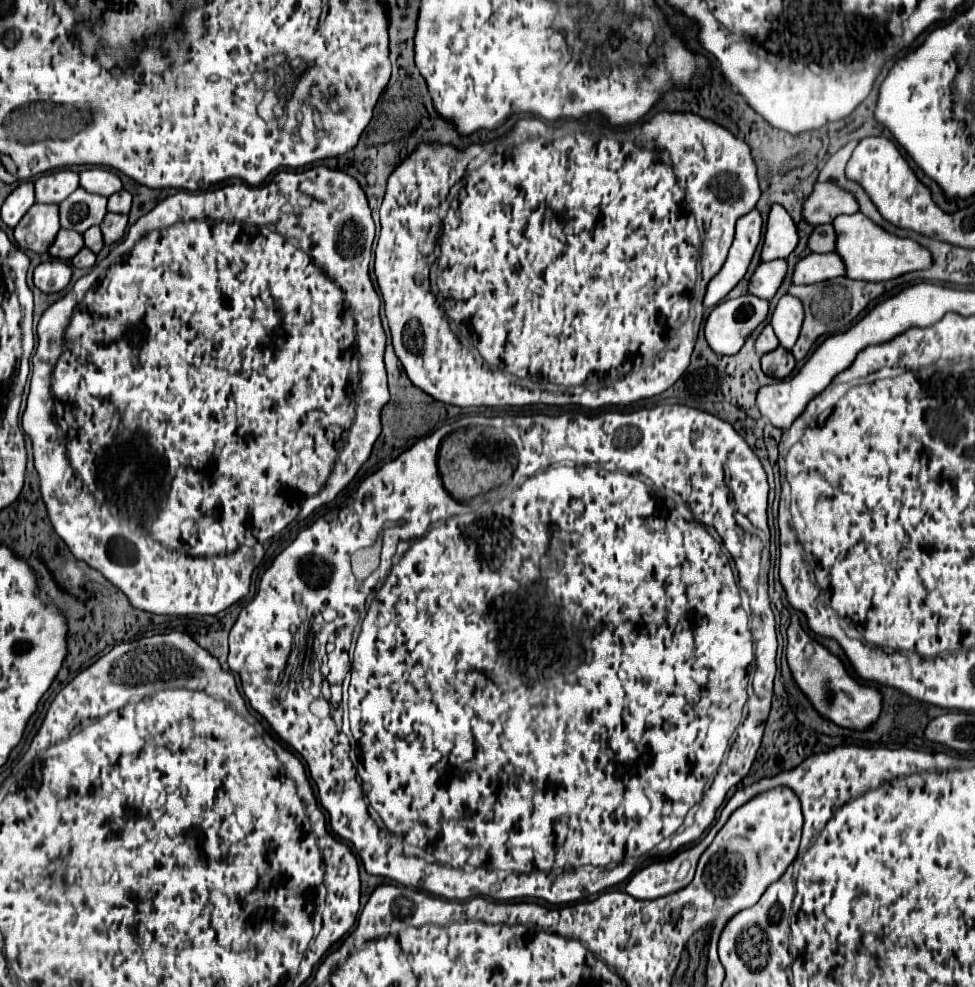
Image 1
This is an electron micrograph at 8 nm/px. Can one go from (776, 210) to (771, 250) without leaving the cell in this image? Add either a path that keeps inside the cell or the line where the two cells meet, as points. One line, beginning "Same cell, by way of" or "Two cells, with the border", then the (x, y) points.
Same cell, by way of (780, 231)

